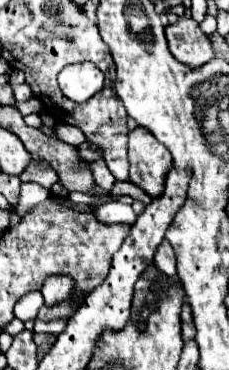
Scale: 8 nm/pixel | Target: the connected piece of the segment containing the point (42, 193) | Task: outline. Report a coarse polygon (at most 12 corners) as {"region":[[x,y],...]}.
{"region":[[21,184],[17,214],[43,202],[49,192],[37,184]]}

